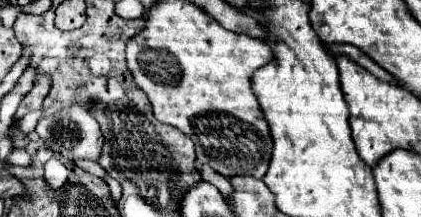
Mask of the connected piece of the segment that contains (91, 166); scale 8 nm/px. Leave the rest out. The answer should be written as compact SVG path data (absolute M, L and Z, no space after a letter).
M80 160L75 162L75 164L87 172L92 172L99 178L103 178L105 175L107 175L107 172L97 162L90 160Z

